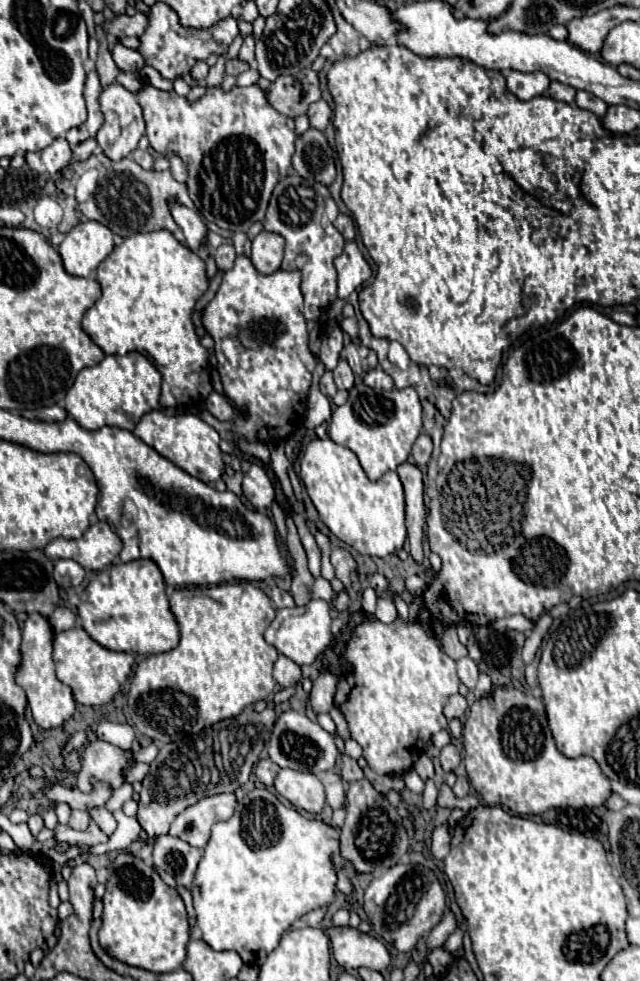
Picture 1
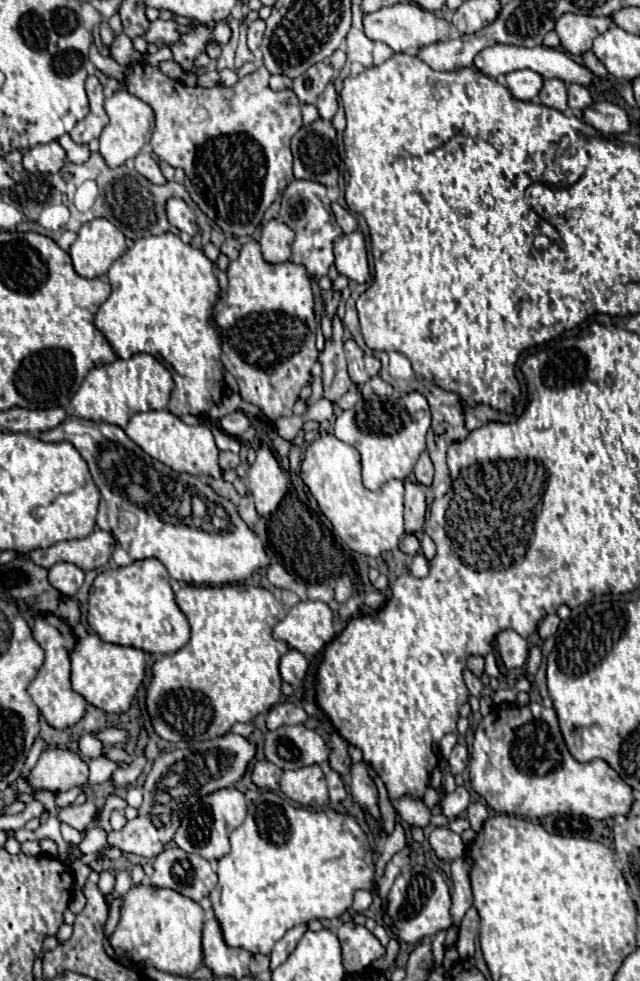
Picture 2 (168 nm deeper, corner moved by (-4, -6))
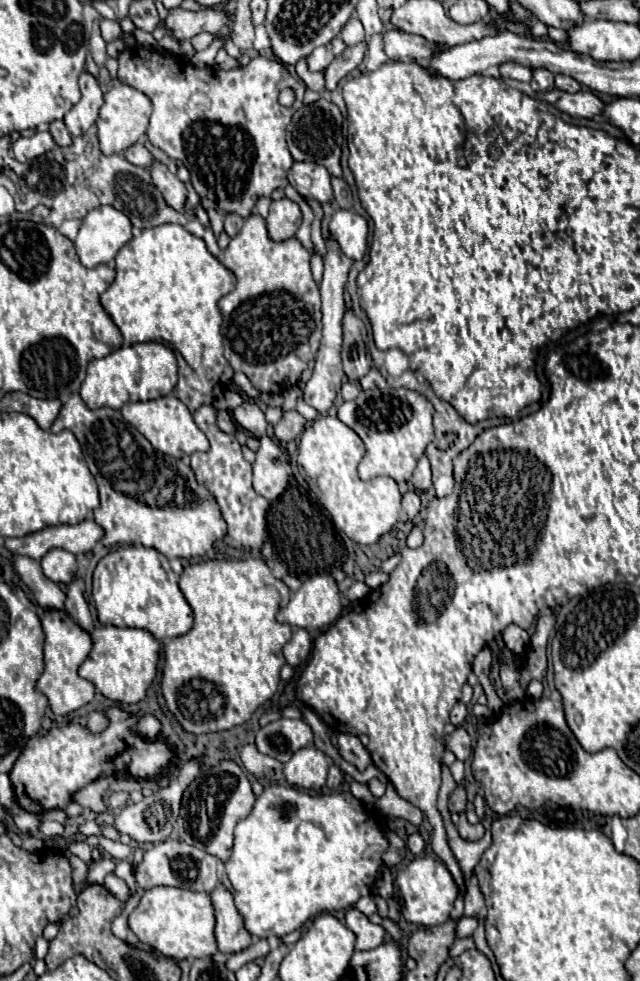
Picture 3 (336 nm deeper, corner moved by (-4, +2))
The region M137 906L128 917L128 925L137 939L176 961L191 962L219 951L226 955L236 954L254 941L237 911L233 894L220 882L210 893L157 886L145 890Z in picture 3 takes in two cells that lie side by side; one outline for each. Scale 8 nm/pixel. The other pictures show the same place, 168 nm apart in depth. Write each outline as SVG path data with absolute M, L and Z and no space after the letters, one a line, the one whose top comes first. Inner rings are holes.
M219 882L209 893L216 917L215 935L218 950L232 955L245 950L254 937L246 930L244 920L237 911L234 896Z
M157 886L145 890L140 904L128 917L137 939L176 961L211 957L219 952L215 935L216 917L209 893Z

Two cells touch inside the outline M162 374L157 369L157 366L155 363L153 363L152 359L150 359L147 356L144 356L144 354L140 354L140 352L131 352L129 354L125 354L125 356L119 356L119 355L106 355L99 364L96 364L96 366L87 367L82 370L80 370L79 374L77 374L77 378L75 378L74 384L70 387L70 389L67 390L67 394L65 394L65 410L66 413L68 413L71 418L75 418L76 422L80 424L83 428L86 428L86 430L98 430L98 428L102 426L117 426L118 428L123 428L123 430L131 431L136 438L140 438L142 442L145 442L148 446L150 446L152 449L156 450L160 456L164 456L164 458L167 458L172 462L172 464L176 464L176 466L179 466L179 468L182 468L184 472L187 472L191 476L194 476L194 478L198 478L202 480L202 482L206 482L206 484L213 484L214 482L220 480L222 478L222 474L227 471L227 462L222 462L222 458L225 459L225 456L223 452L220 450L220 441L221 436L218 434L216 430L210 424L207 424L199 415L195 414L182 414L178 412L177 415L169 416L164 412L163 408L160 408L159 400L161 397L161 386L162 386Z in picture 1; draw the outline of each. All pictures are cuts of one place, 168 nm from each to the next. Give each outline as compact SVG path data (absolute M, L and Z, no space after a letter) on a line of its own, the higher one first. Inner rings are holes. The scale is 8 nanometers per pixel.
M140 352L125 356L106 355L96 366L80 370L65 394L65 410L86 430L117 426L132 431L137 419L149 410L160 408L162 374L152 359Z
M157 408L141 415L131 432L136 438L140 438L142 442L156 450L160 456L164 456L172 464L176 464L184 472L206 484L220 480L222 474L227 471L227 462L225 467L222 462L225 456L220 450L221 436L199 415L178 412L177 415L169 416L163 408Z

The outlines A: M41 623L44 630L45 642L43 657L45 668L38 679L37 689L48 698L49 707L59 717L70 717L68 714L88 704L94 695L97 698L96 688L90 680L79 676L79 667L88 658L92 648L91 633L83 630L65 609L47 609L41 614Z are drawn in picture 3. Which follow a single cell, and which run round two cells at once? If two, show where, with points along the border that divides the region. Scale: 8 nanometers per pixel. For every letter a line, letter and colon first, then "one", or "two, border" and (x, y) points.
A: one

